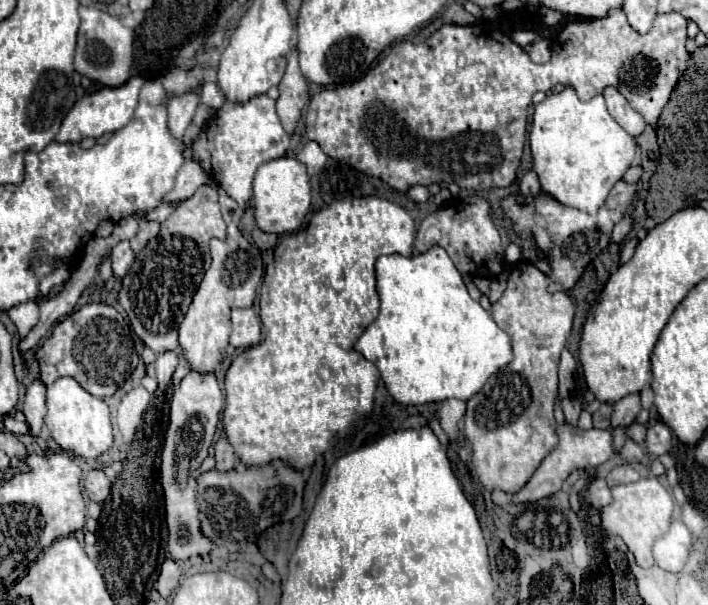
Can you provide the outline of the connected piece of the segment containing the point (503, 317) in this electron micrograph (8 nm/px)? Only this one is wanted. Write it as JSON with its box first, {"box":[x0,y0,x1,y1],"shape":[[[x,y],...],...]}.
{"box":[465,262,575,494],"shape":[[[519,262],[507,280],[503,296],[491,308],[497,326],[501,326],[501,330],[505,330],[511,338],[513,362],[487,380],[483,390],[467,402],[465,414],[465,436],[473,446],[473,466],[479,474],[481,484],[487,490],[499,488],[509,494],[519,492],[529,482],[543,458],[557,448],[557,432],[553,418],[553,406],[557,400],[557,364],[573,326],[575,306],[565,292],[549,294],[547,286],[548,275],[541,274],[529,262]]]}

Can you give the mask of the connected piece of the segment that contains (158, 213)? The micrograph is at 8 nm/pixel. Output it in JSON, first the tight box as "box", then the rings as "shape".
{"box":[147,204,175,222],"shape":[[[161,204],[161,206],[157,206],[155,210],[147,212],[147,218],[157,220],[157,222],[163,222],[169,214],[173,214],[173,210],[175,210],[175,206],[173,206],[173,204]]]}

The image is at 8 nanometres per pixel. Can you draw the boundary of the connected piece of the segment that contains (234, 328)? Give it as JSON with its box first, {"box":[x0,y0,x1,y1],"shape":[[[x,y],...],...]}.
{"box":[231,308,261,348],"shape":[[[233,308],[231,312],[231,338],[235,348],[249,348],[261,340],[261,318],[253,308]]]}

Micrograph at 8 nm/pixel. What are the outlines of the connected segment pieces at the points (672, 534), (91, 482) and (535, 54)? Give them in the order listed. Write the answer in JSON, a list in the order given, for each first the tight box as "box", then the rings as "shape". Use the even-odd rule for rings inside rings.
[{"box":[653,520,691,572],"shape":[[[673,520],[671,530],[653,546],[655,564],[669,572],[679,572],[685,564],[691,546],[691,534],[681,520]]]},{"box":[85,470,113,504],"shape":[[[91,470],[85,478],[85,492],[89,496],[89,500],[97,502],[97,504],[103,504],[109,494],[111,494],[111,488],[113,488],[113,482],[105,476],[103,470]]]},{"box":[529,40,551,64],"shape":[[[543,40],[543,42],[535,42],[529,50],[529,58],[531,62],[535,64],[545,64],[549,60],[551,52],[549,52],[549,40]]]}]

